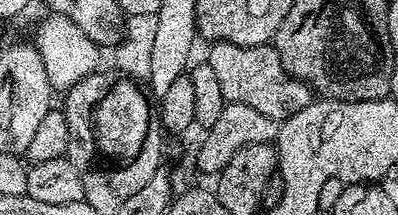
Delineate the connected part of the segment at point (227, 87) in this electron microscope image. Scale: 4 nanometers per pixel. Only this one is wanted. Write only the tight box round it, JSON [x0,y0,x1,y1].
[208,41,310,123]

